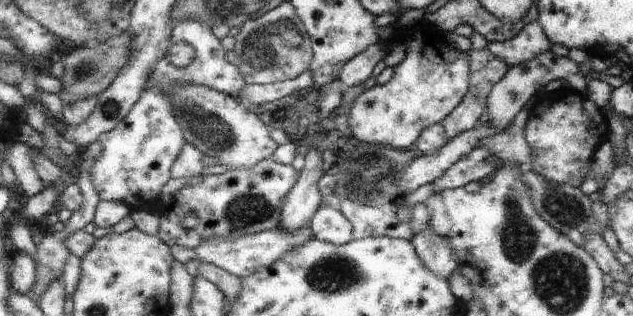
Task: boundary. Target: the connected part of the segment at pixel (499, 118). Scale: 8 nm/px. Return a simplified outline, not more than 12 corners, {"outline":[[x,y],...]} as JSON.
{"outline":[[552,51],[510,68],[490,92],[501,132],[539,99],[540,87],[568,80],[587,96],[578,64]]}

